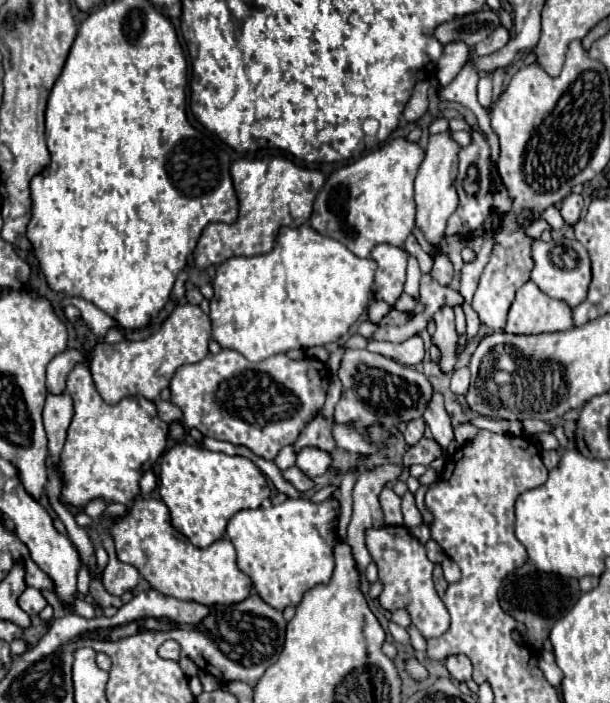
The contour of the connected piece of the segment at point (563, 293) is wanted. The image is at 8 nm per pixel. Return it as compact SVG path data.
M537 239L533 243L533 273L531 281L549 297L565 301L571 309L577 307L587 299L587 287L591 283L591 267L589 267L589 255L587 249L579 241L571 239L559 239L559 241L541 241Z

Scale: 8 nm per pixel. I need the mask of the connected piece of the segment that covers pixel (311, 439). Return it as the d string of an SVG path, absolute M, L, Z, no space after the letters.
M317 415L311 423L307 423L307 427L301 431L299 439L293 443L295 453L299 453L305 447L317 447L321 451L333 451L335 443L331 437L331 427L333 427L333 421L327 421L321 415Z

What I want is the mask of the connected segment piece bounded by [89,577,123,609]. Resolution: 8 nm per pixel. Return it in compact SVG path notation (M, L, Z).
M93 577L91 579L89 593L91 593L93 601L95 601L101 609L105 609L105 607L109 607L109 605L115 605L115 607L121 607L121 605L123 605L123 601L121 601L119 597L115 597L115 595L109 595L109 593L107 593L103 587L102 579L99 577Z

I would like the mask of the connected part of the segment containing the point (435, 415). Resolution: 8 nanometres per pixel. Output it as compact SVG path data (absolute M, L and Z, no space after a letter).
M433 391L433 397L431 397L431 401L427 403L427 407L425 407L423 419L425 419L425 423L429 425L429 429L431 429L431 433L433 433L433 439L435 439L443 449L449 447L451 441L455 439L455 433L453 433L451 417L449 417L449 413L445 411L443 395L441 395L439 391Z

